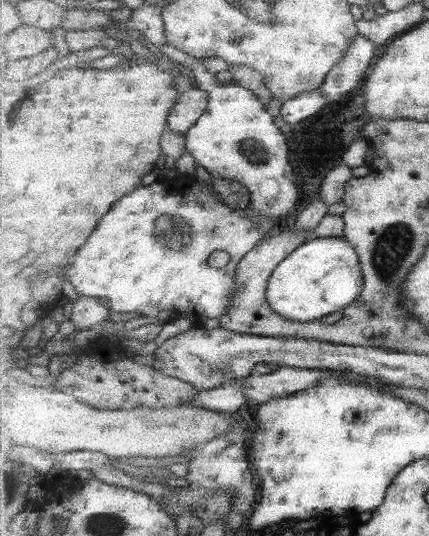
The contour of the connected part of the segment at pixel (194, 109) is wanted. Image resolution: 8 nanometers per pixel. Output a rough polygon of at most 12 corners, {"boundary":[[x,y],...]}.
{"boundary":[[181,93],[169,125],[187,136],[206,114],[210,93]]}

